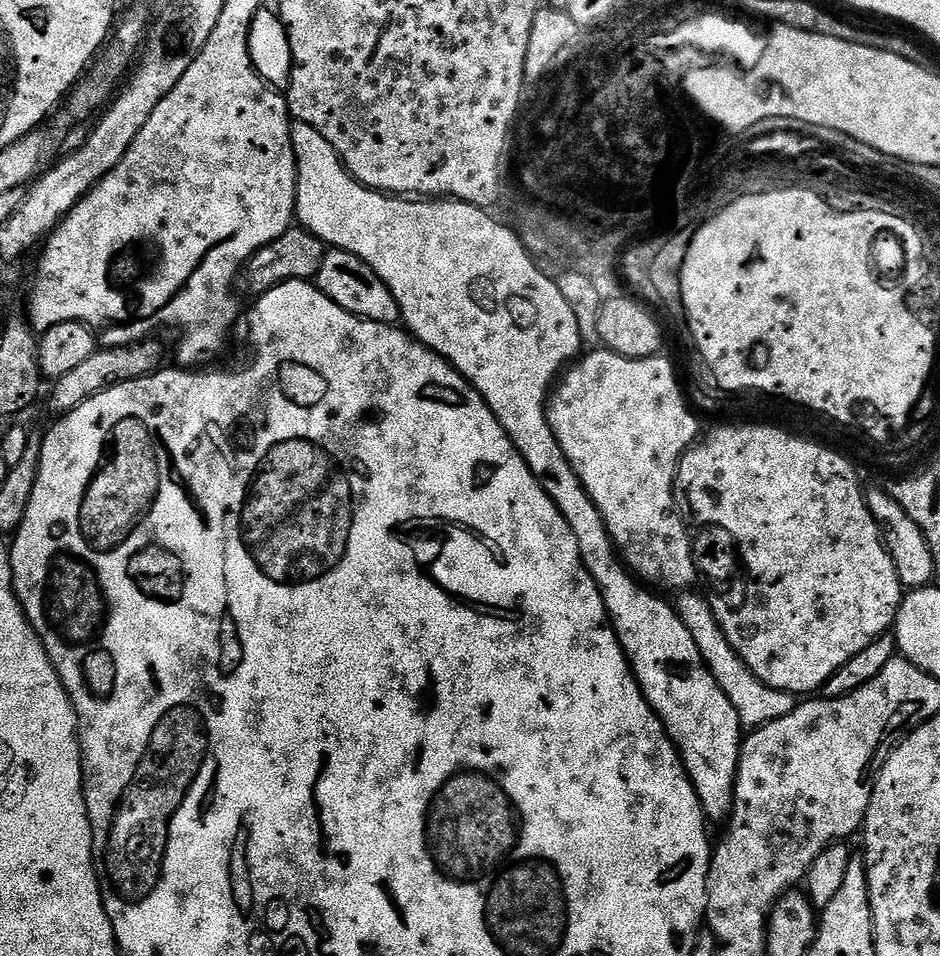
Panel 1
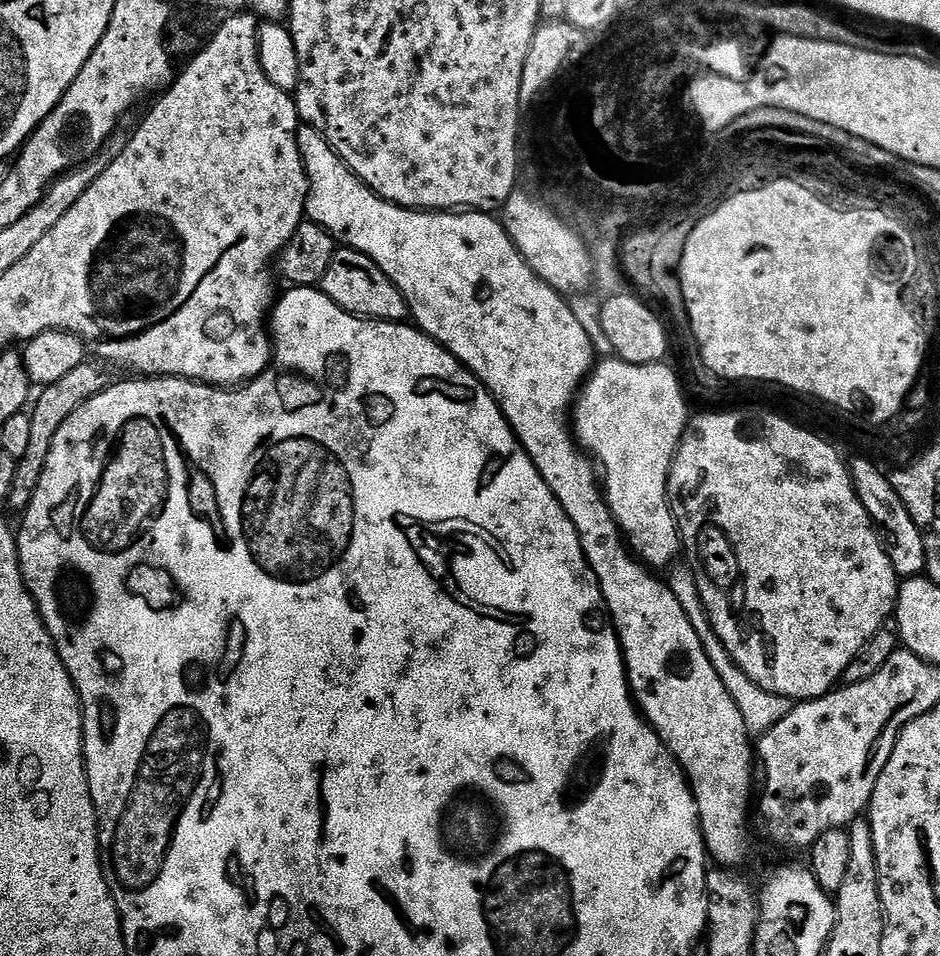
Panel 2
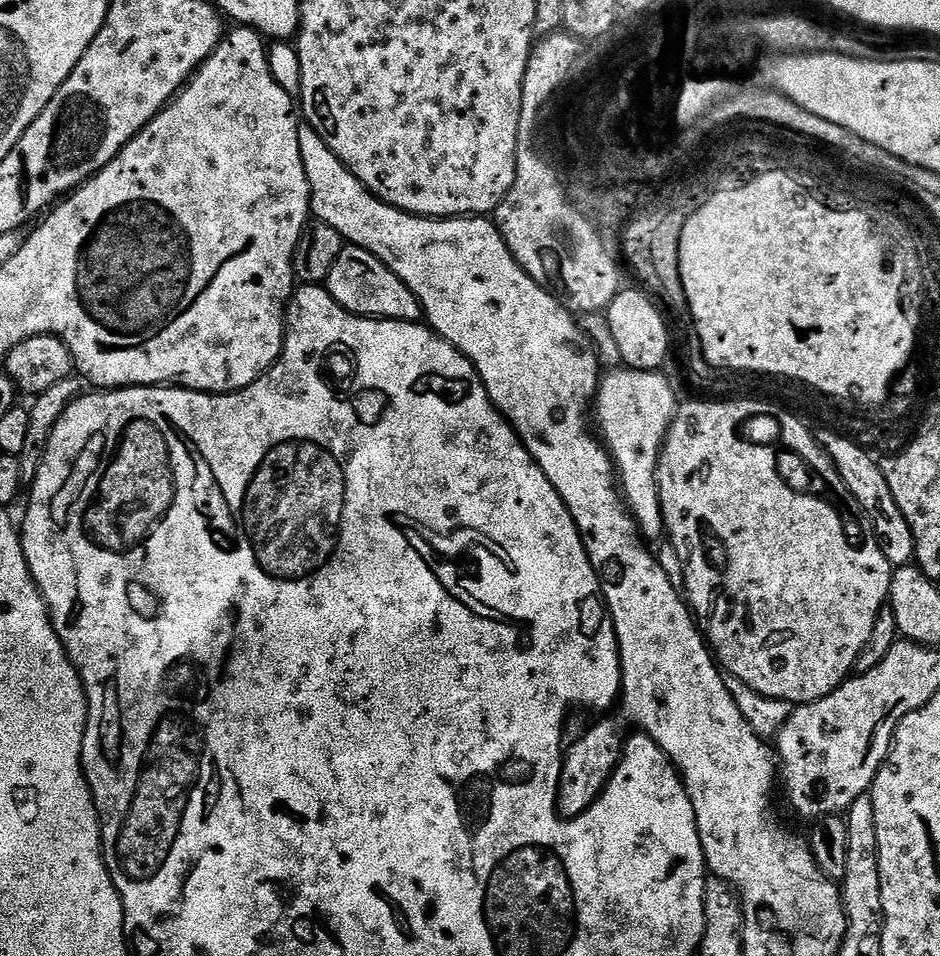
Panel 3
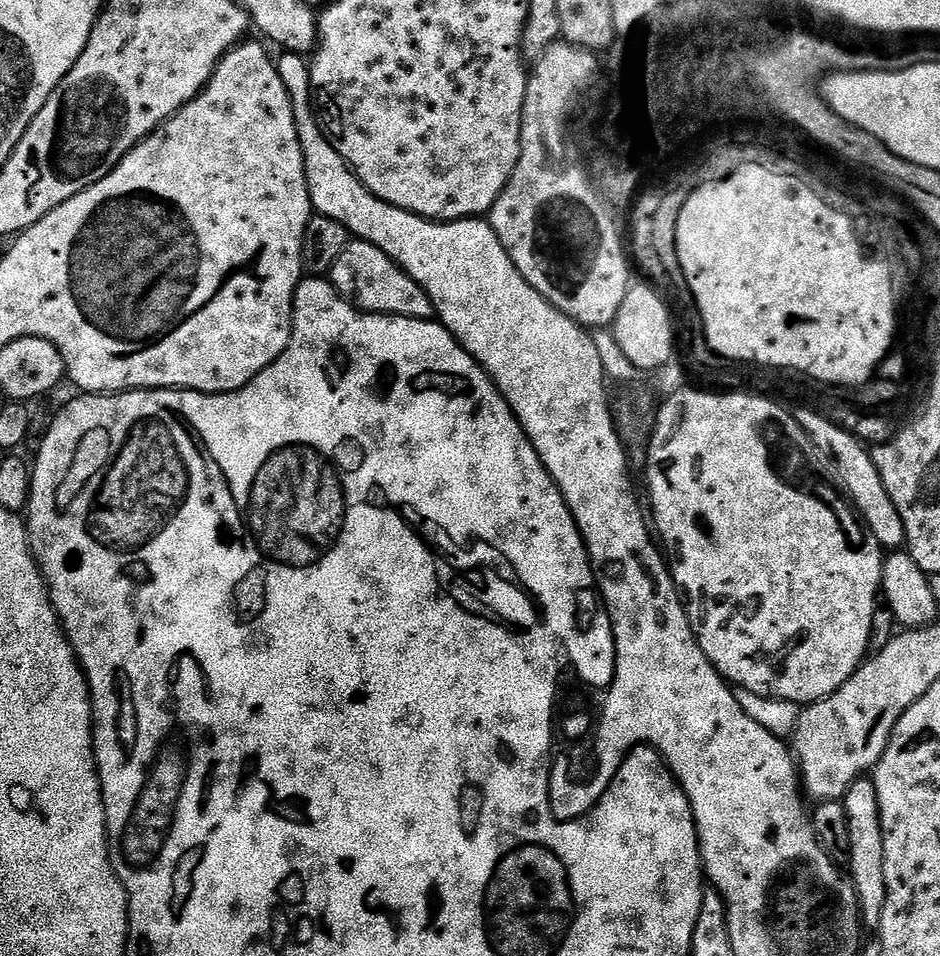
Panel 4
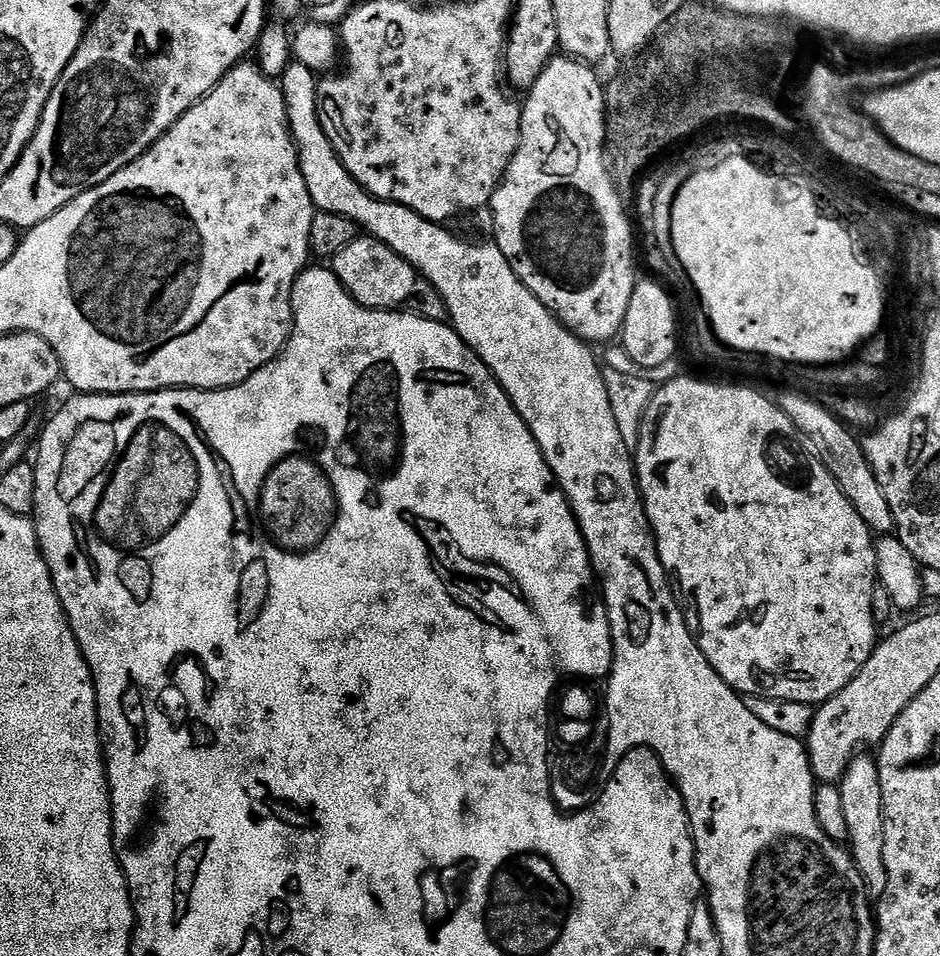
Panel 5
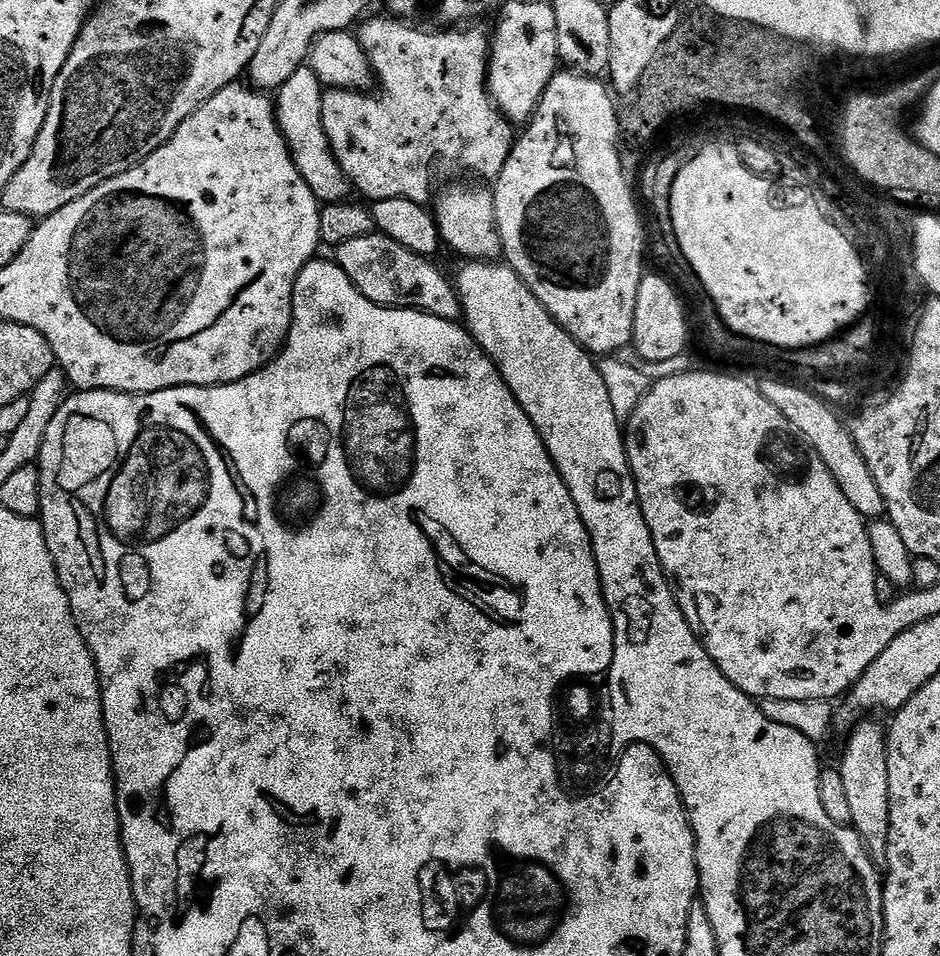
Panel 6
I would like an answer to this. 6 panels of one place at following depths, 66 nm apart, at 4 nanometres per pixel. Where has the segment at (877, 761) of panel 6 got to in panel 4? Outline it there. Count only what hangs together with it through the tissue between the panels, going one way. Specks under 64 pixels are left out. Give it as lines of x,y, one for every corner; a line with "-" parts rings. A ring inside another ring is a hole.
871,779
855,780
842,801
846,810
846,823
850,826
850,858
846,865
850,879
860,899
860,918
865,925
879,925
882,910
886,906
886,854
882,818
878,810
878,790
874,790

